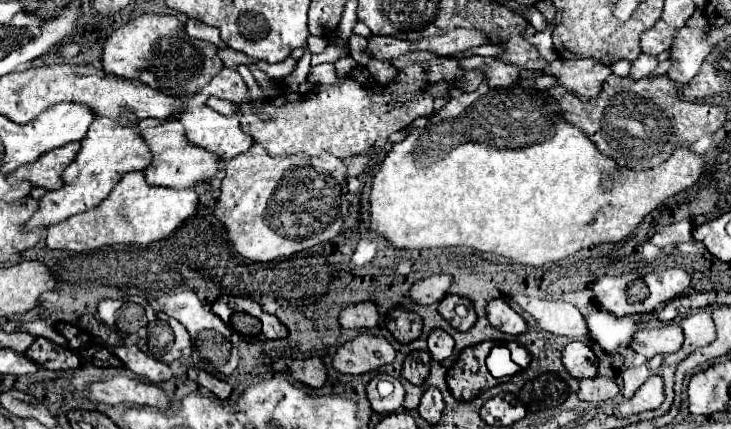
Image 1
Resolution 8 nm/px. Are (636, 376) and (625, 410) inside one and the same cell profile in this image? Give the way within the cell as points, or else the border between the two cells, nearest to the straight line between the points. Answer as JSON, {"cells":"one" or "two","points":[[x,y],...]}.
{"cells":"two","points":[[622,399],[628,400],[633,398],[633,396],[637,394],[637,390],[651,377]]}

